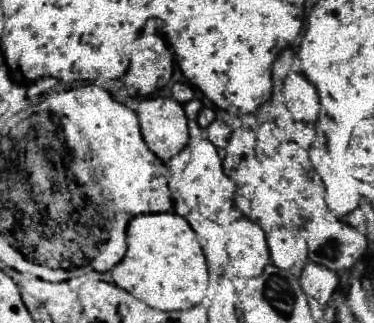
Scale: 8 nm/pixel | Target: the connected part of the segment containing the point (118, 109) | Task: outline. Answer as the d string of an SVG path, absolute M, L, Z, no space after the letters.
M78 86L54 94L54 112L62 112L62 122L80 122L76 130L76 134L82 134L80 146L84 148L84 154L96 156L96 166L100 166L104 182L108 182L108 214L116 214L120 226L108 226L108 234L104 234L104 242L100 242L100 254L88 254L88 266L84 268L94 272L112 270L128 250L126 230L134 216L172 212L170 190L166 184L168 166L146 148L138 116L128 106L114 102L100 86Z

